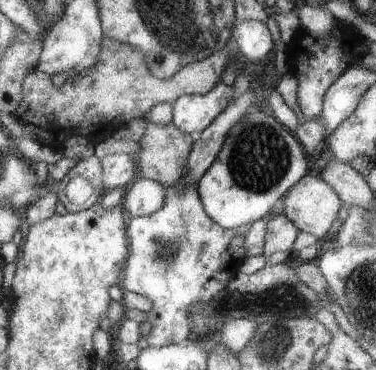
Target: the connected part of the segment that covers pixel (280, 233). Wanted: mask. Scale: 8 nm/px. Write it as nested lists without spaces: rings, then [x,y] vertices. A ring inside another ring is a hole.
[[[270,214],[266,220],[264,254],[267,258],[275,251],[291,251],[293,242],[300,231],[285,215]]]

